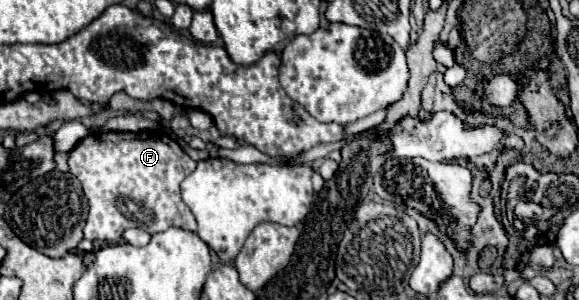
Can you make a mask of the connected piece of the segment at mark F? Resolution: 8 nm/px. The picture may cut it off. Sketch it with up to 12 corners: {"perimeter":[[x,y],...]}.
{"perimeter":[[166,131],[92,133],[70,153],[84,239],[196,233],[196,169]]}

